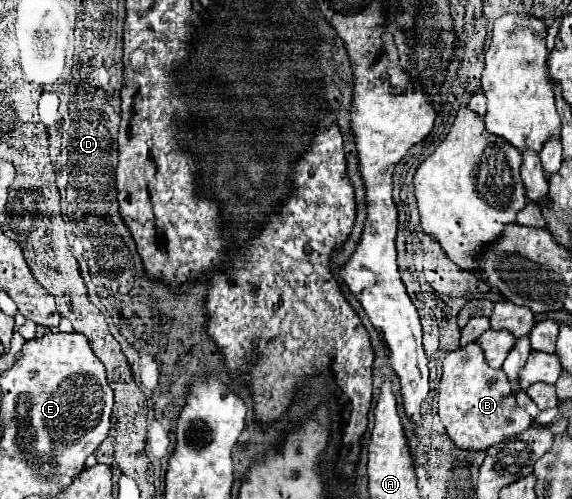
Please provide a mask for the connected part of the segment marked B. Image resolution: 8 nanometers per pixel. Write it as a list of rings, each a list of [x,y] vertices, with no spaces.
[[[473,341],[467,347],[461,347],[457,351],[451,351],[443,361],[443,375],[439,385],[439,397],[437,397],[437,413],[447,429],[447,435],[455,441],[461,449],[489,449],[491,445],[503,441],[509,435],[519,435],[523,429],[531,425],[529,413],[521,413],[519,405],[515,403],[515,397],[511,395],[511,387],[507,381],[507,375],[499,369],[491,369],[483,357],[483,349],[477,341]]]

